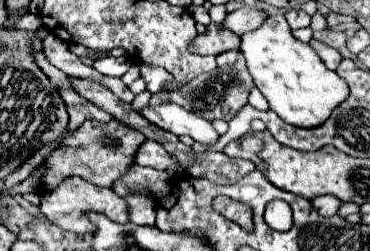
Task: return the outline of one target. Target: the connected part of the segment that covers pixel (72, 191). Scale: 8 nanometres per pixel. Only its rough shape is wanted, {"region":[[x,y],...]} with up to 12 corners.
{"region":[[65,177],[39,191],[41,213],[71,233],[93,233],[85,211],[127,223],[125,201],[107,187]]}

